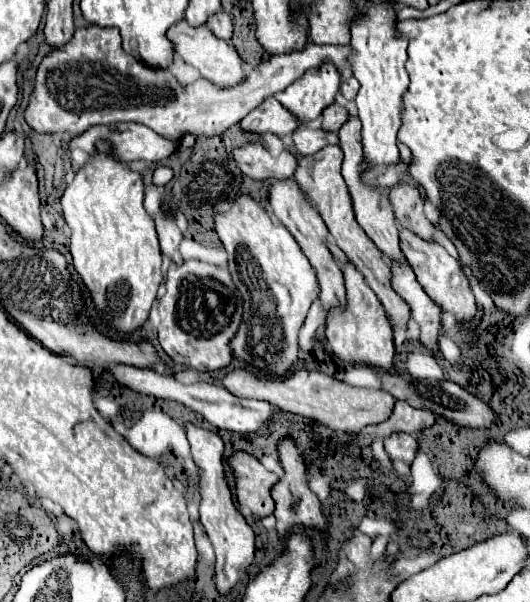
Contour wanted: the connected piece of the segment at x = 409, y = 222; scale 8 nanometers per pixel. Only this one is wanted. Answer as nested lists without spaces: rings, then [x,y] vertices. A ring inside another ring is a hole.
[[[400,183],[390,189],[390,203],[394,215],[402,227],[416,231],[422,239],[434,239],[434,225],[426,219],[424,199],[418,193],[418,187],[412,183]]]

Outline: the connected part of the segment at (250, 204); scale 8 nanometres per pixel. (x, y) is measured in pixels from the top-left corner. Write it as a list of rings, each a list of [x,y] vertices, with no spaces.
[[[250,195],[236,197],[232,209],[228,213],[220,213],[214,217],[216,233],[220,235],[224,249],[228,251],[230,275],[244,299],[244,315],[236,339],[232,339],[232,351],[238,359],[244,359],[250,367],[268,375],[286,375],[298,359],[298,329],[302,327],[306,313],[316,299],[316,273],[302,253],[300,245],[292,237],[292,233],[278,221],[270,217],[270,211],[260,205]]]

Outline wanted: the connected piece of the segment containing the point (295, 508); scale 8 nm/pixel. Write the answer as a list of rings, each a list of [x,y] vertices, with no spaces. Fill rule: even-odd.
[[[282,437],[278,441],[278,453],[280,453],[280,463],[284,469],[282,479],[278,479],[278,483],[272,487],[272,499],[276,503],[274,509],[274,517],[278,519],[276,529],[280,539],[284,539],[296,525],[304,525],[304,527],[316,527],[316,529],[326,529],[326,519],[322,515],[322,507],[318,497],[310,491],[308,481],[306,481],[306,459],[304,459],[304,451],[298,447],[298,443],[292,437]]]

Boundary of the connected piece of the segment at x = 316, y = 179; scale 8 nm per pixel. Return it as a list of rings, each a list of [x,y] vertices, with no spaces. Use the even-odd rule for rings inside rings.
[[[290,147],[290,153],[298,159],[298,167],[294,173],[294,179],[300,183],[300,187],[304,187],[304,191],[308,191],[308,195],[312,195],[312,203],[316,203],[320,207],[320,215],[330,231],[330,235],[336,239],[338,247],[346,253],[346,257],[356,265],[356,269],[364,275],[366,283],[372,287],[372,291],[378,295],[378,299],[382,301],[392,325],[406,325],[410,311],[408,305],[396,295],[396,291],[392,291],[392,285],[388,283],[388,265],[382,259],[382,253],[378,251],[378,247],[370,241],[370,237],[364,233],[364,229],[356,223],[354,217],[354,209],[352,209],[352,199],[348,193],[348,187],[342,179],[342,151],[340,147],[326,147],[324,151],[318,151],[316,155],[300,155],[296,151],[296,147]]]

